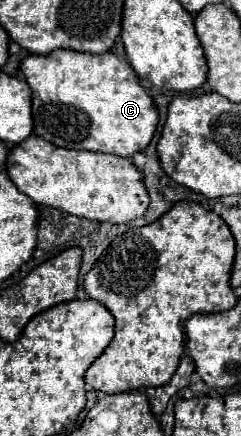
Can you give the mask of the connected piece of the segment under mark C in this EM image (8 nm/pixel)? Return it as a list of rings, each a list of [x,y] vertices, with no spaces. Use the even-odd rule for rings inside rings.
[[[56,49],[48,55],[30,55],[20,65],[26,81],[32,89],[32,117],[34,131],[42,139],[50,141],[56,147],[66,149],[86,149],[114,153],[120,157],[132,157],[138,151],[144,151],[154,137],[158,125],[158,109],[146,89],[140,85],[138,75],[128,61],[116,57],[114,53],[90,55],[70,49]]]

